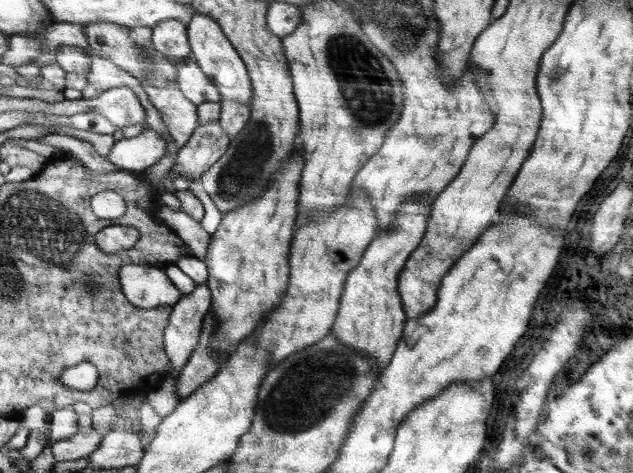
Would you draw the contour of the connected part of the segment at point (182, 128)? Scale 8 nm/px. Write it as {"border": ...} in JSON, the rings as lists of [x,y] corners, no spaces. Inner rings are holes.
{"border":[[[140,81],[148,100],[160,112],[164,124],[168,127],[170,136],[178,148],[182,148],[199,125],[197,106],[188,101],[174,81],[166,87],[152,87],[152,83]]]}

